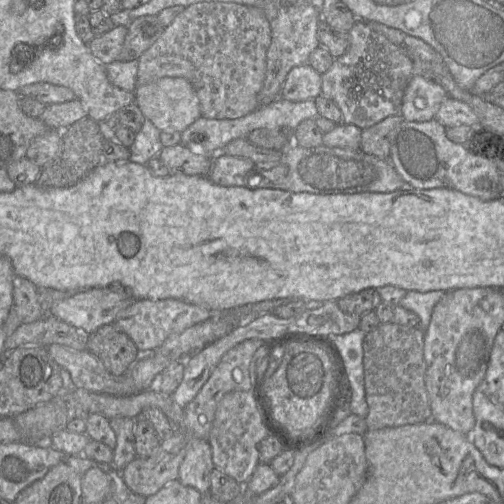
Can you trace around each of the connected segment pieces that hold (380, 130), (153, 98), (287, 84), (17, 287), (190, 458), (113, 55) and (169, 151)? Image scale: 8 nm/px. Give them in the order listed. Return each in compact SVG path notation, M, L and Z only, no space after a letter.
M394 115L362 130L360 149L380 159L390 158L390 133L403 121L402 115Z
M162 77L137 86L134 103L142 114L161 132L183 132L201 116L199 98L193 85L183 77Z
M308 63L292 68L283 83L280 97L293 102L315 100L321 94L321 75Z
M15 277L13 304L18 308L18 316L22 317L23 323L34 322L49 314L43 310L42 305L39 301L38 288L26 278Z
M187 433L185 457L180 464L178 481L196 489L202 495L210 490L210 474L214 469L212 450L207 440Z
M116 24L108 32L95 36L88 47L93 57L102 65L117 61L128 31L126 24Z
M182 144L163 147L158 158L171 174L207 176L212 158L195 154Z

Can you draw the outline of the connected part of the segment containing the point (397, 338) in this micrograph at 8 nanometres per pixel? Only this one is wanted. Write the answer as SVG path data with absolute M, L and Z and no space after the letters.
M393 322L379 325L366 333L363 348L364 388L368 414L367 430L398 427L431 420L431 408L425 387L423 356L424 332Z

